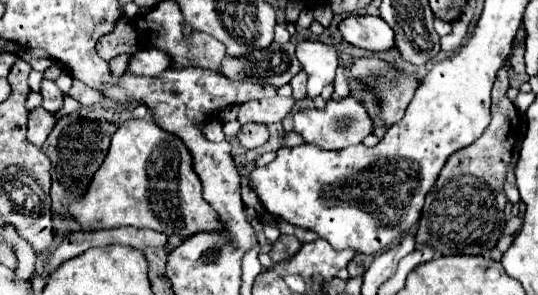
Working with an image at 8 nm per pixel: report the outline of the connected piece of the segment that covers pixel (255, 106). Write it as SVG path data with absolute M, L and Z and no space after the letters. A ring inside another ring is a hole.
M282 96L252 100L252 102L242 104L240 114L238 114L238 122L242 126L248 122L256 122L256 124L282 122L292 112L294 104L296 104L294 98L282 98Z

